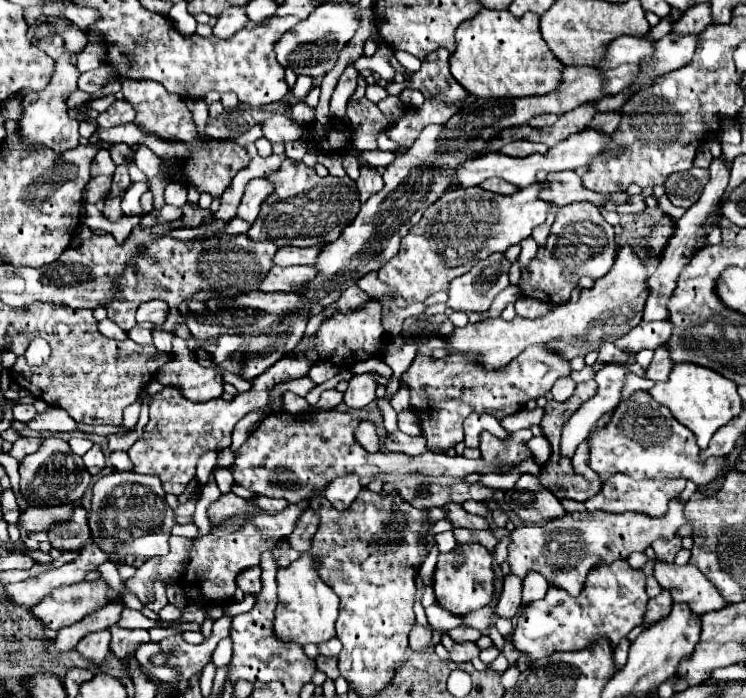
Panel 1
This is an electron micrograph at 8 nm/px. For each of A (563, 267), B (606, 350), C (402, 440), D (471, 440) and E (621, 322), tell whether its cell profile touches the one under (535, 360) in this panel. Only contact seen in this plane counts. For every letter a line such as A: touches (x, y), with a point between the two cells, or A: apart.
A: apart
B: apart
C: touches (425, 441)
D: touches (479, 413)
E: touches (519, 354)

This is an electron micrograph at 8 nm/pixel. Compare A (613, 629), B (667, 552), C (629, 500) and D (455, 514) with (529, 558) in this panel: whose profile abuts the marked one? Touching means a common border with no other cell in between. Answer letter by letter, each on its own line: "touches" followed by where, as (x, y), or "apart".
A: touches (585, 578)
B: touches (663, 539)
C: touches (635, 512)
D: apart

